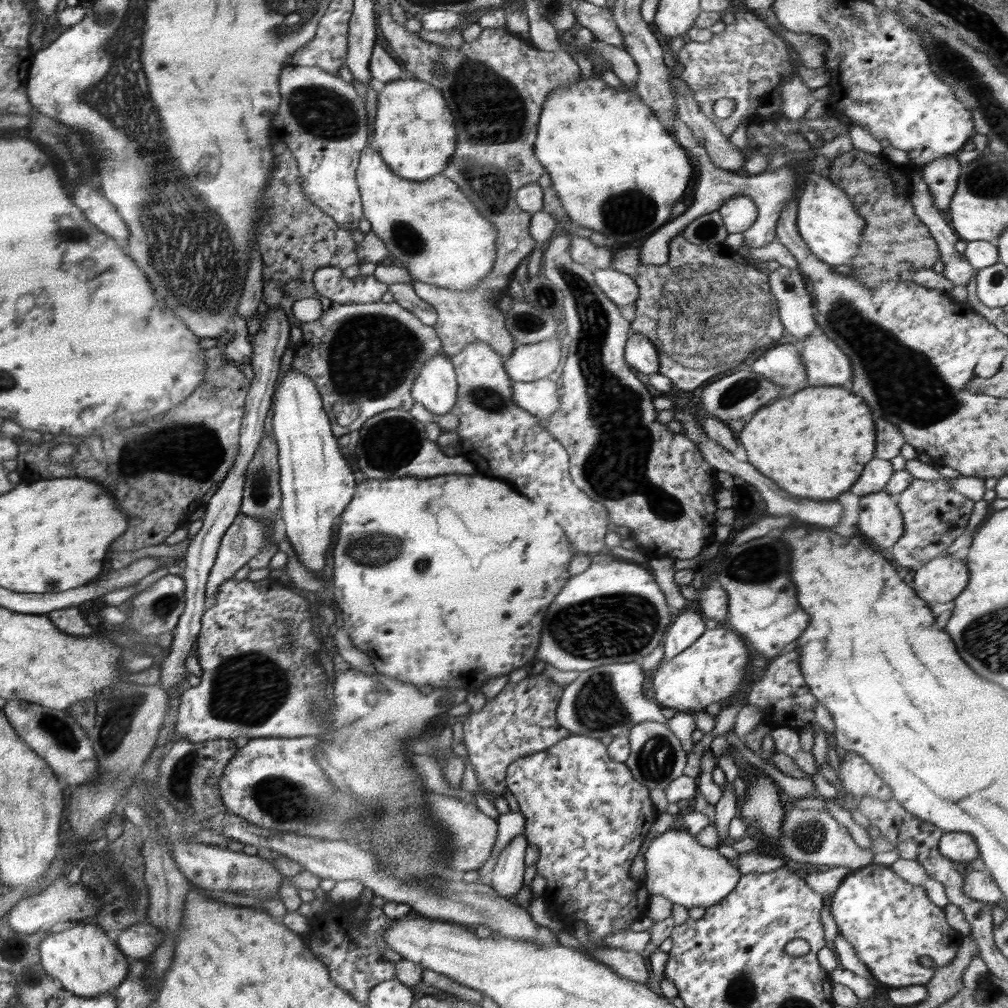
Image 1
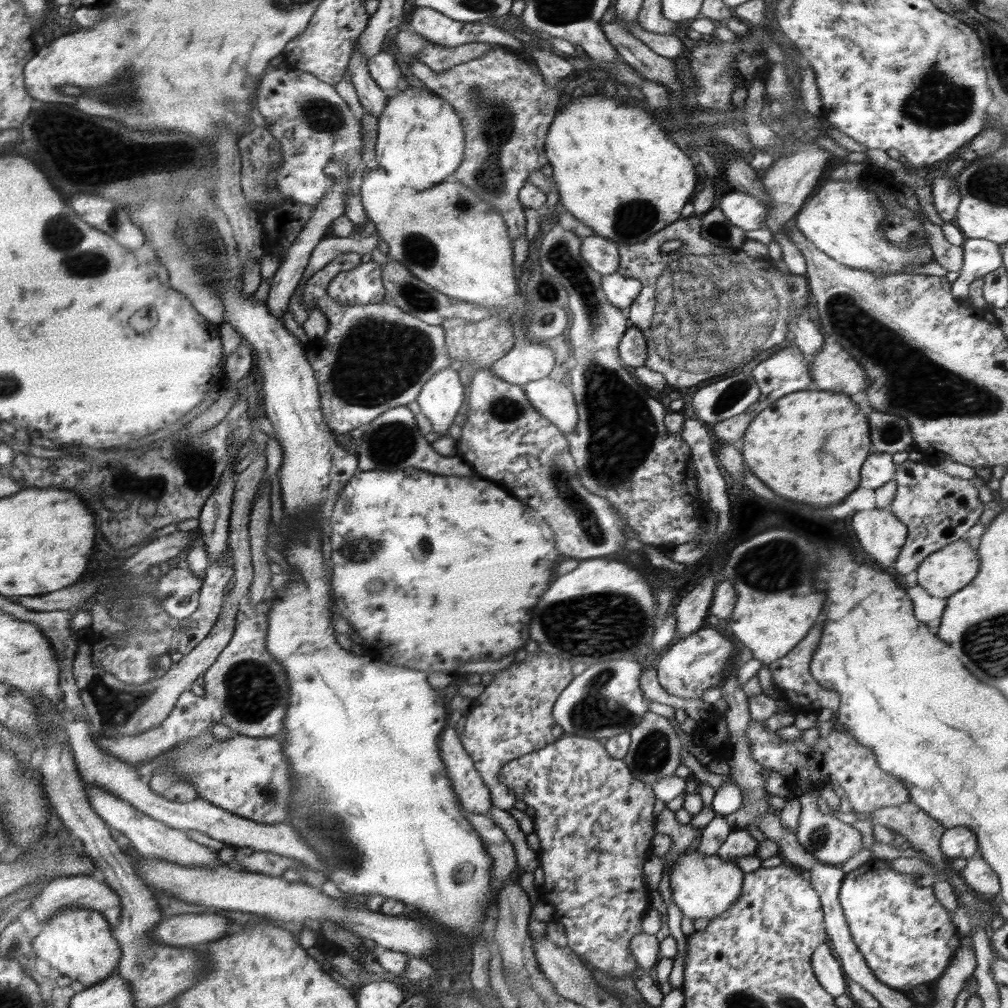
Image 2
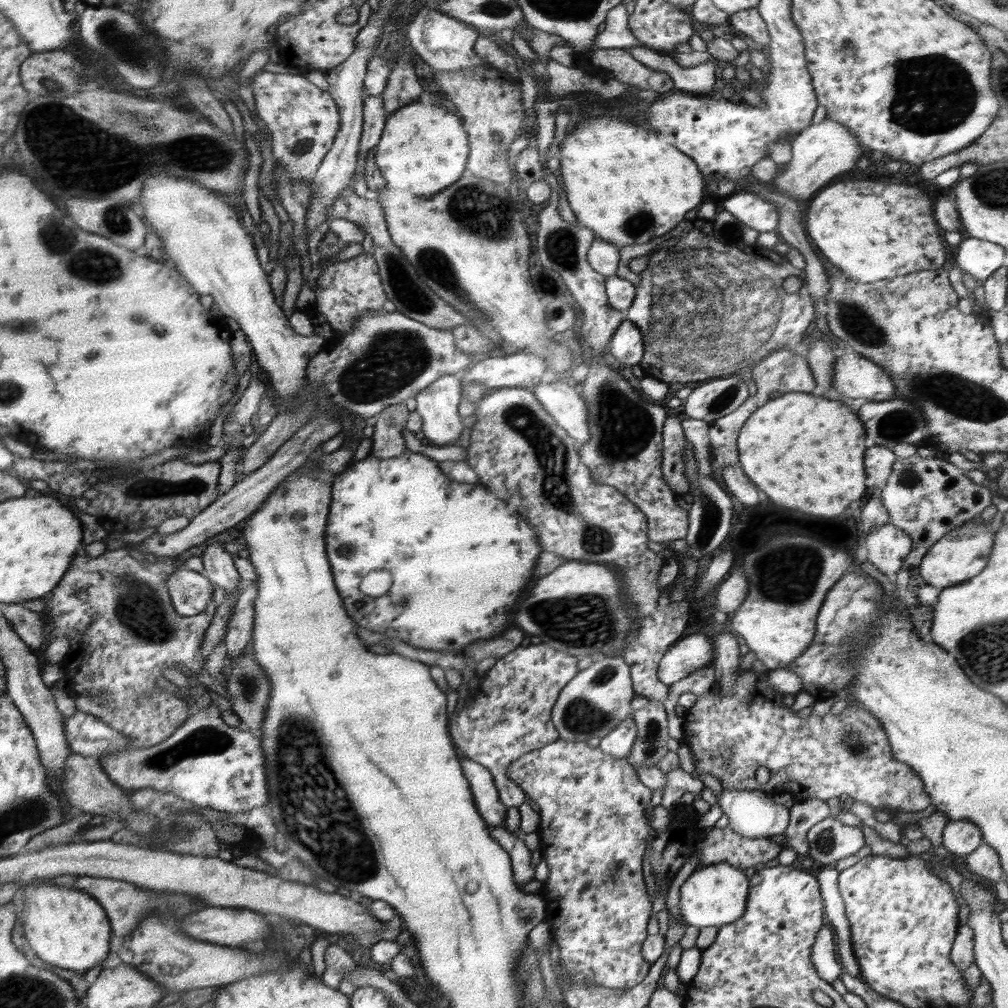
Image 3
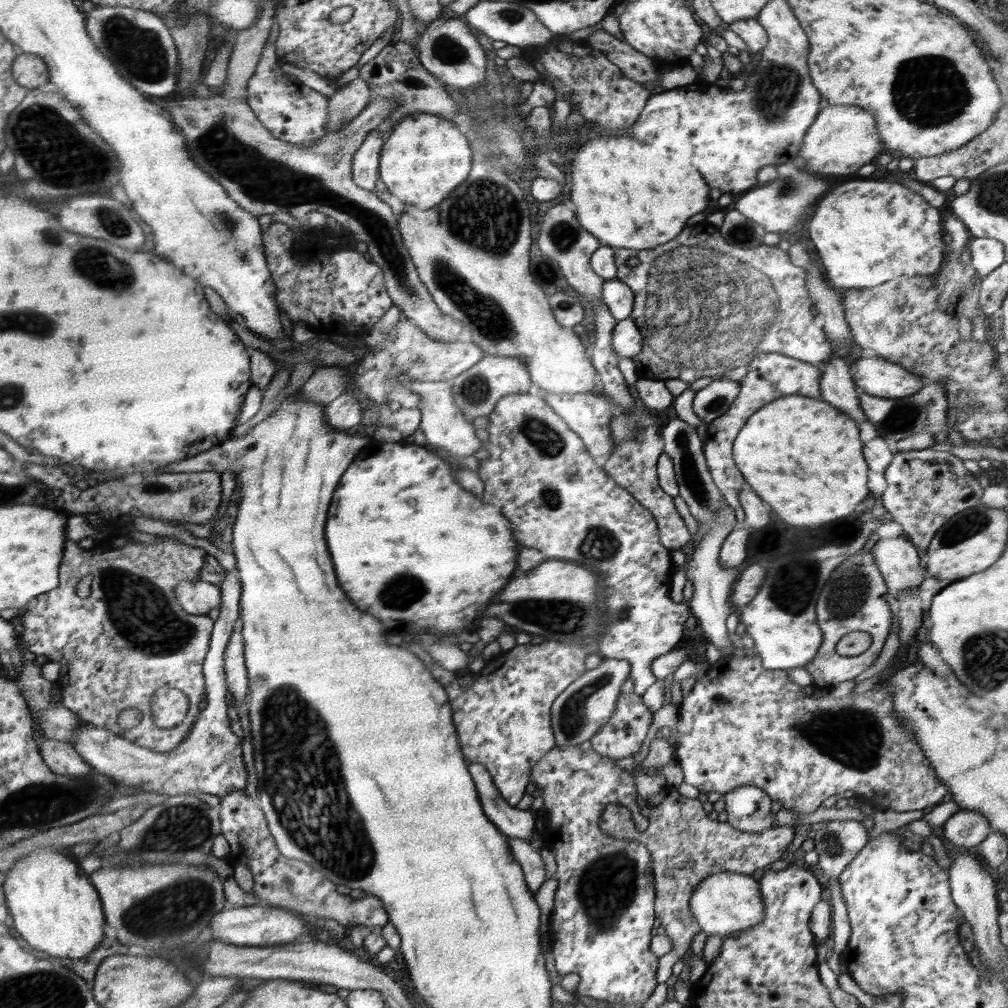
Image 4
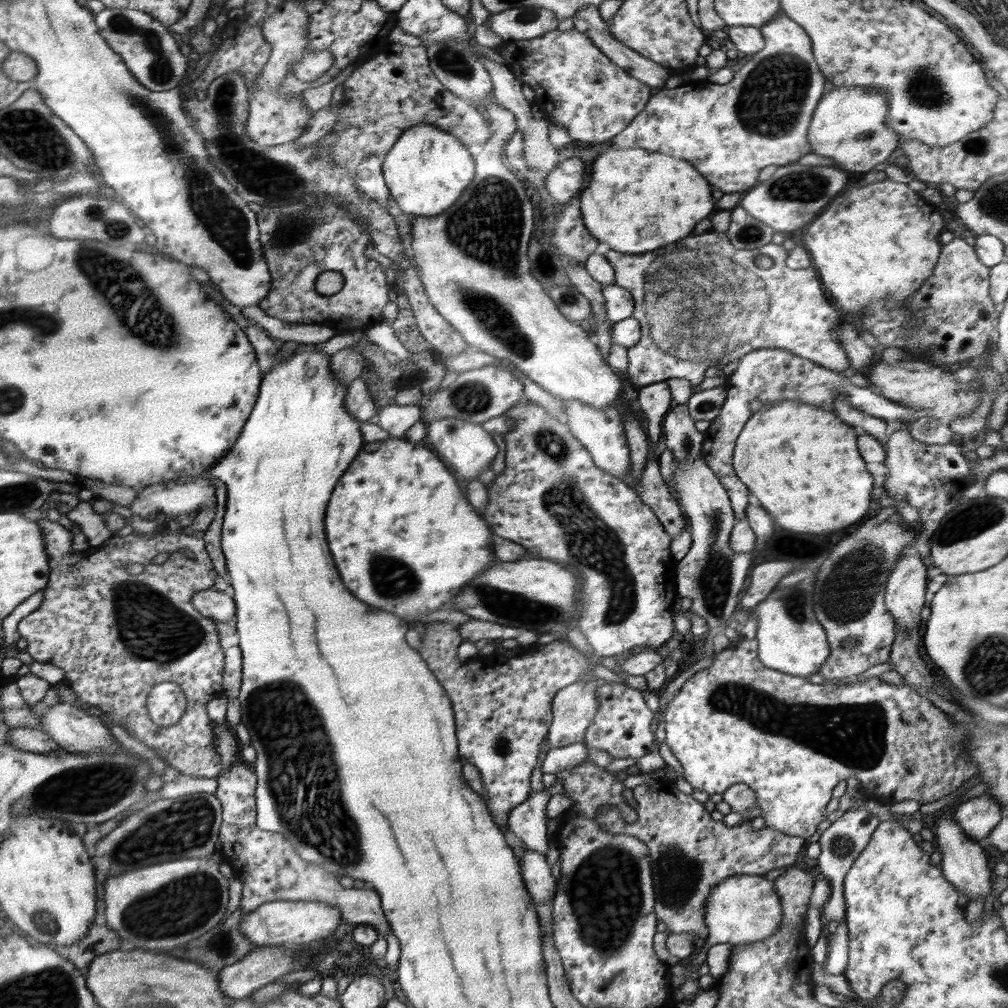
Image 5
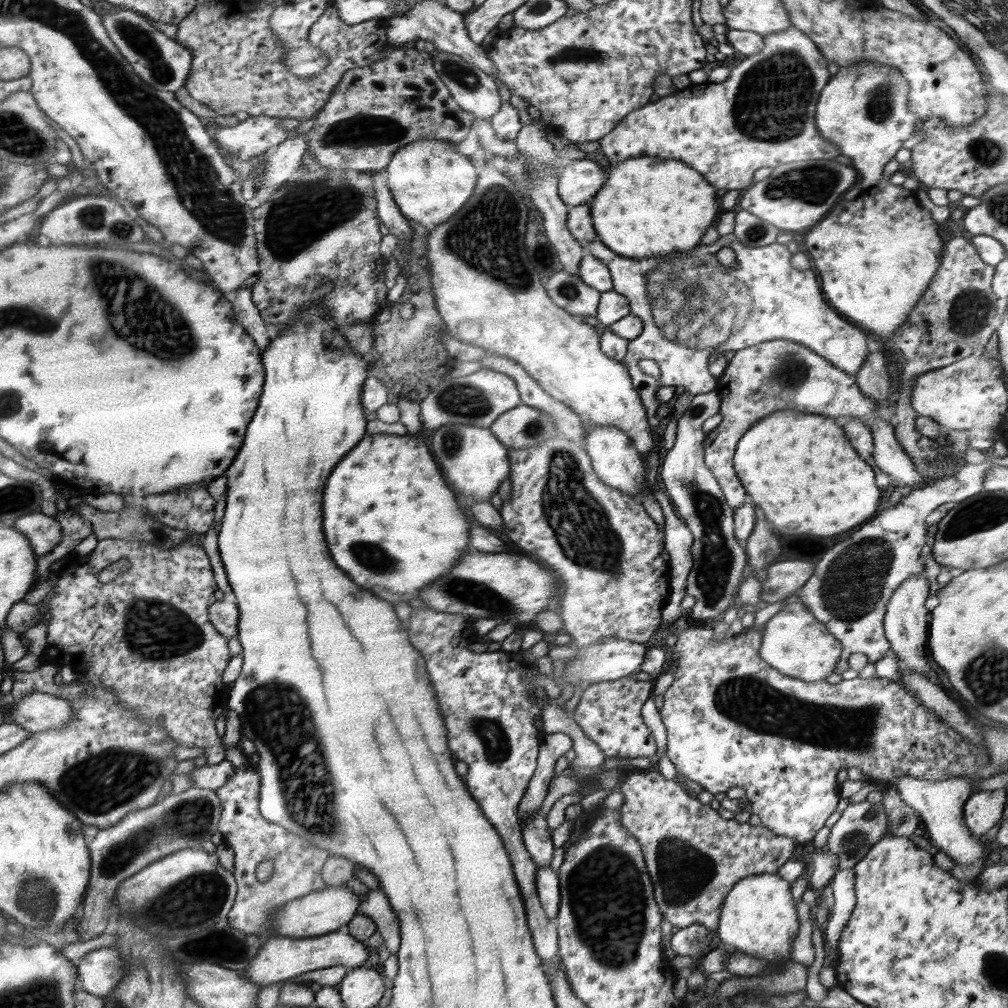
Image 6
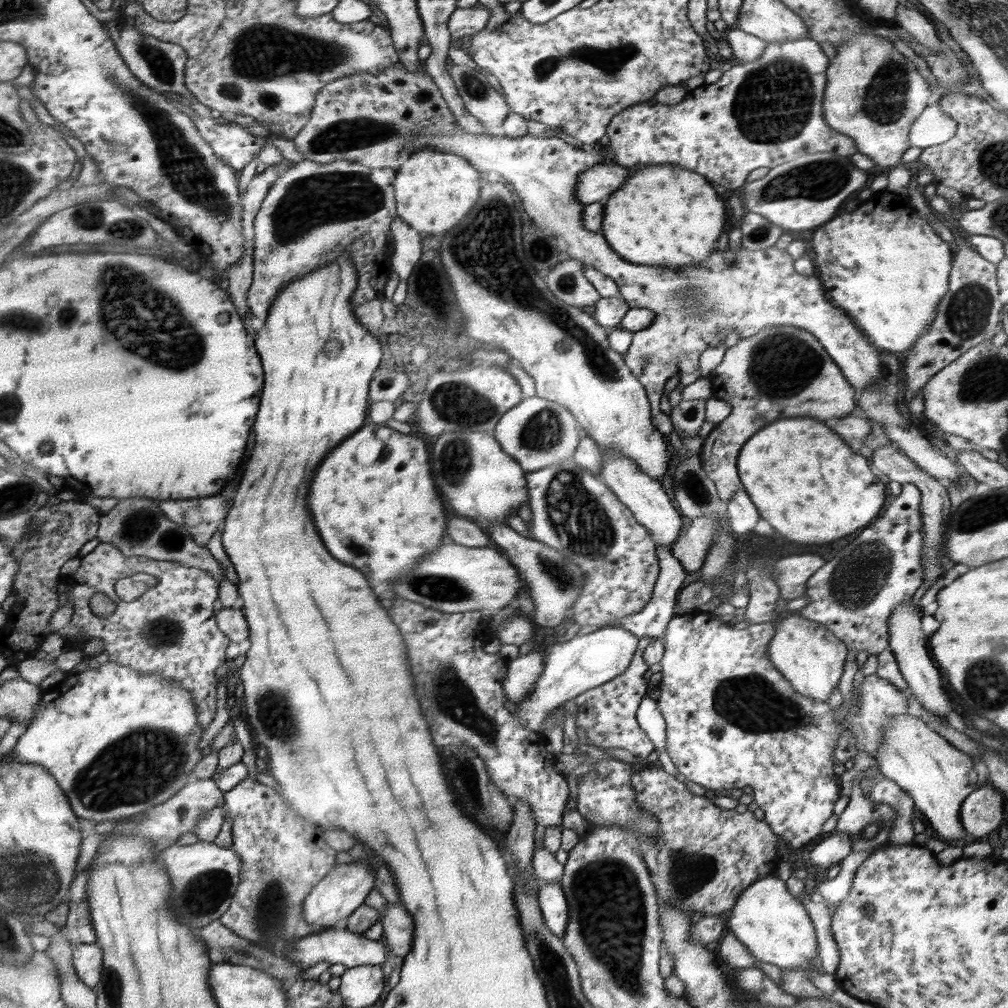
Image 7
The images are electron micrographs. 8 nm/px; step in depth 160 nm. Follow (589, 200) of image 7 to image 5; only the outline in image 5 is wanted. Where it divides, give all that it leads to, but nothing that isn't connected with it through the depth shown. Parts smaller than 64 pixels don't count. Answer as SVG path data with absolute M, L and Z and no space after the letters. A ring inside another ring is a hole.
M578 157L568 158L546 176L545 190L554 202L567 204L572 199L579 198L579 194L584 188L586 170L585 164L578 160Z

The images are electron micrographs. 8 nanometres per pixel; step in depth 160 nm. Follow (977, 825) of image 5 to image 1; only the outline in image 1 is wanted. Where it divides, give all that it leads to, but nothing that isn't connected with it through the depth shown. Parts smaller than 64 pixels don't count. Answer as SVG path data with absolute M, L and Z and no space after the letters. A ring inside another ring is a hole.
M945 832L937 848L942 856L956 863L970 864L979 857L976 839L967 832Z

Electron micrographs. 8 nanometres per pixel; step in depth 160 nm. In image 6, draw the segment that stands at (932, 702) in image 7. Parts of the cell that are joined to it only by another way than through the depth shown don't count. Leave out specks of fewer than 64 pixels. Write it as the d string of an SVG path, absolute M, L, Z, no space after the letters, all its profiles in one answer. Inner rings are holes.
M922 574L912 575L904 580L887 602L886 613L884 616L884 634L890 644L891 650L897 658L904 662L910 672L918 672L933 681L932 670L926 659L928 647L928 623L927 616L929 611L925 608L925 602L929 595L929 581Z

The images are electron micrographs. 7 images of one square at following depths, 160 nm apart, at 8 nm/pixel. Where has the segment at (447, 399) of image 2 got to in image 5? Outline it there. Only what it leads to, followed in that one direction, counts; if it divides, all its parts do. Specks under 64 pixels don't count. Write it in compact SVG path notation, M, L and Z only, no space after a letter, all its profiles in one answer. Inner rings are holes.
M442 418L424 420L427 425L428 440L432 450L441 458L444 463L450 464L456 474L460 474L466 480L478 478L478 474L492 468L492 463L499 458L500 449L492 434L486 432L481 425L466 422L456 418Z

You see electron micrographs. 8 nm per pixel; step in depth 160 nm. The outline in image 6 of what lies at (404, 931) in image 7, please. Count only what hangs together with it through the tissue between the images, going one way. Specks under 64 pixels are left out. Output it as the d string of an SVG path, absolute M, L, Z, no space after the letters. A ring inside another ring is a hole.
M370 890L361 897L361 914L369 916L377 926L377 931L385 940L384 946L391 954L396 954L401 943L398 914L390 908L389 898L384 892Z

